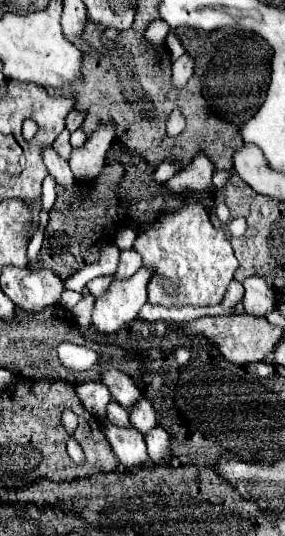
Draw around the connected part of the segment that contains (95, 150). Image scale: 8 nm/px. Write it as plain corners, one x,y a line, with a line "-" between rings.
106,125
98,129
94,137
88,137
82,149
74,149
70,157
70,167
78,181
90,181
100,175
102,167
106,165
106,151
110,149
114,139
114,127

